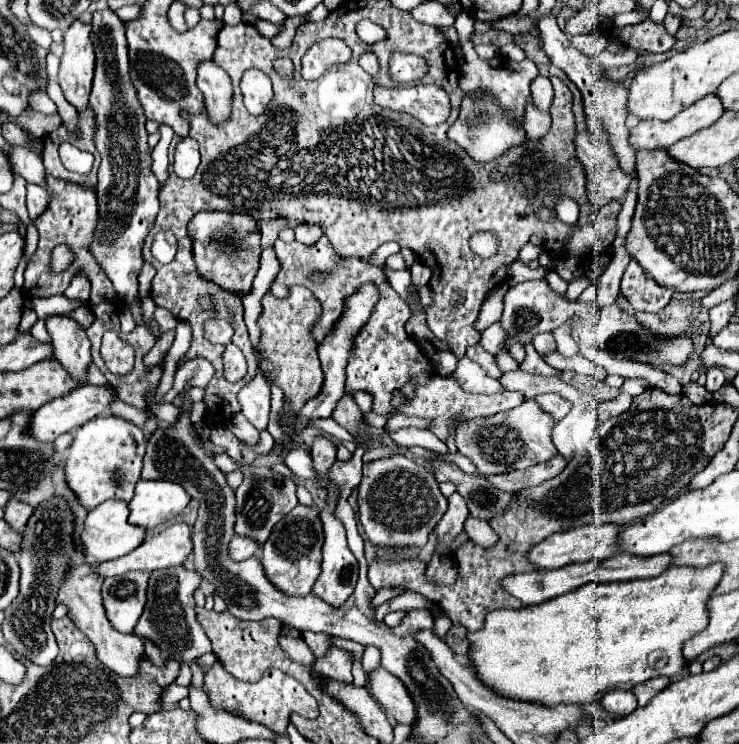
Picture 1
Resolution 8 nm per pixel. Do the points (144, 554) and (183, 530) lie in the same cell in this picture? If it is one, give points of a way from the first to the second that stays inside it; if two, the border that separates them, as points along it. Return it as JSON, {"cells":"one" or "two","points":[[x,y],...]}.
{"cells":"one","points":[[164,547]]}

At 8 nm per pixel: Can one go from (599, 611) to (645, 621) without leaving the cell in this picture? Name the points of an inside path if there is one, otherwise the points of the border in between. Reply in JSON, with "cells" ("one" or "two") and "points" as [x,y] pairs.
{"cells":"one","points":[[611,605],[645,613]]}

